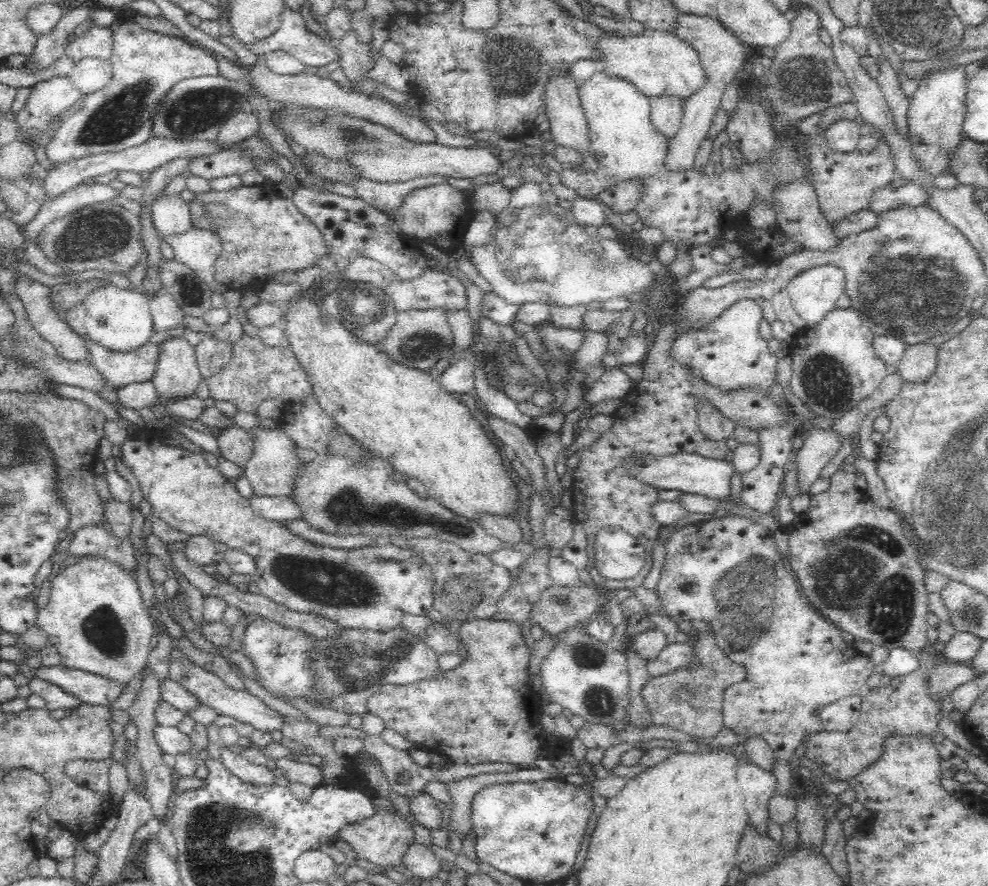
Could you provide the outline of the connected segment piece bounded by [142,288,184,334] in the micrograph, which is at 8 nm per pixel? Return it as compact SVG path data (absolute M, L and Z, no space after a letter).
M160 288L156 294L145 294L143 290L142 294L146 297L153 316L154 334L174 328L181 329L184 326L183 310L163 288Z

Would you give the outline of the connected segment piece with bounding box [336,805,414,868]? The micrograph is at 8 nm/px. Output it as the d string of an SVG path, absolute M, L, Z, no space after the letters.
M374 805L374 807L378 808L374 816L345 826L344 831L338 832L336 838L348 842L356 852L357 858L368 860L378 867L397 867L402 864L402 856L408 845L414 843L411 823L382 806Z

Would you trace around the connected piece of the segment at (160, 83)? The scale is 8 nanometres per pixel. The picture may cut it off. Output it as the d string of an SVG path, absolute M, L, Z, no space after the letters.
M128 21L114 31L114 44L109 61L113 68L112 78L102 90L86 94L82 97L80 105L82 108L64 119L55 133L48 136L45 141L45 151L48 160L52 163L70 162L76 158L84 158L92 154L104 152L120 152L124 148L138 146L146 142L152 136L151 116L155 115L160 108L162 98L170 92L174 84L178 84L185 78L196 78L202 75L220 75L218 62L202 46L190 44L183 38L162 35L158 32L144 30L134 21Z

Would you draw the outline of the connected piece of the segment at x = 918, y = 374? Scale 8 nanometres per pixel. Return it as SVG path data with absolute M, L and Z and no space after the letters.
M918 342L906 344L904 356L900 360L899 374L903 382L924 382L936 370L938 346Z

